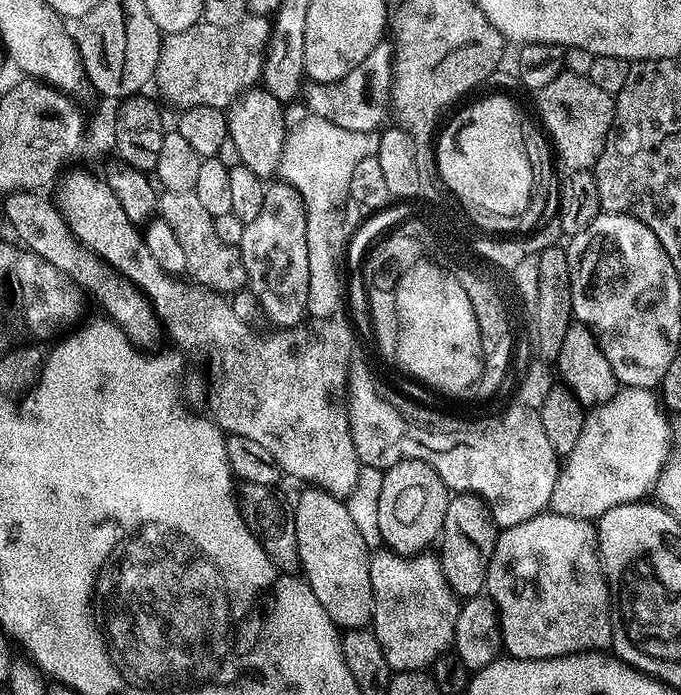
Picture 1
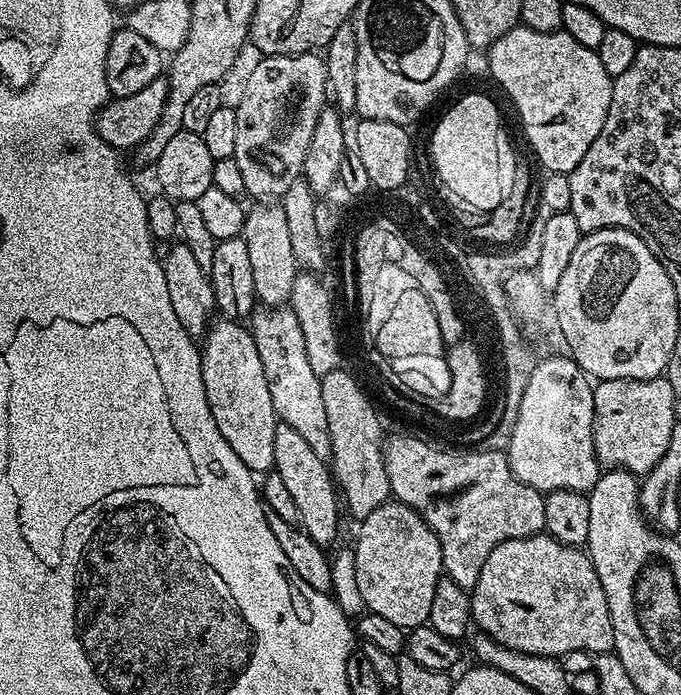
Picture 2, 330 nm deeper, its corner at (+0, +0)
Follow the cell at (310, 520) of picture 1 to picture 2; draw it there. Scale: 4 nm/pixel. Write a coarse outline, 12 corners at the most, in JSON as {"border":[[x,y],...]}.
{"border":[[280,421],[274,470],[299,527],[334,543],[342,508],[327,461]]}

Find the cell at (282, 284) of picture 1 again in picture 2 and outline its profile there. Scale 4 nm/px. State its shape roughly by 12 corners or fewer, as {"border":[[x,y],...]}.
{"border":[[288,306],[250,317],[277,421],[332,454],[322,378]]}

